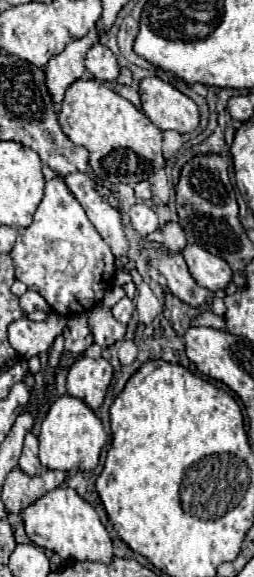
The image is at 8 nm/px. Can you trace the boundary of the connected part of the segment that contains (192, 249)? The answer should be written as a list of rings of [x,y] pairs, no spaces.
[[[191,244],[183,250],[183,256],[187,260],[189,272],[193,274],[193,278],[199,282],[199,286],[207,288],[207,290],[225,290],[227,284],[233,278],[233,270],[229,268],[229,264],[219,258],[213,256],[211,252],[203,250],[197,244]]]

